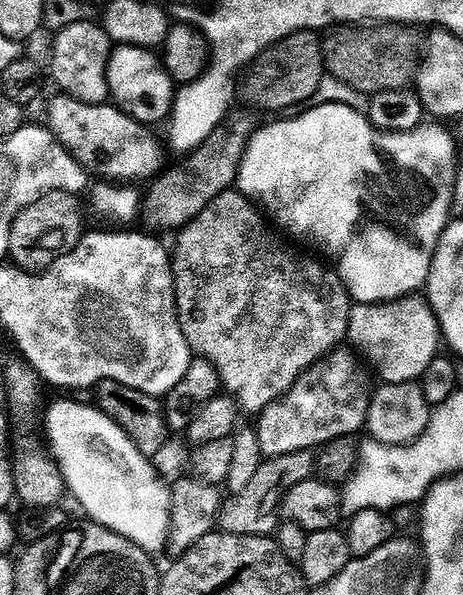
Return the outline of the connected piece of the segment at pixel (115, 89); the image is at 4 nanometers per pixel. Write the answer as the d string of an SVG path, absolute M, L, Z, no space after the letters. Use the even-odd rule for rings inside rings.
M117 45L109 56L107 78L111 101L135 122L163 123L171 115L178 90L172 77L164 70L161 59L153 51Z

